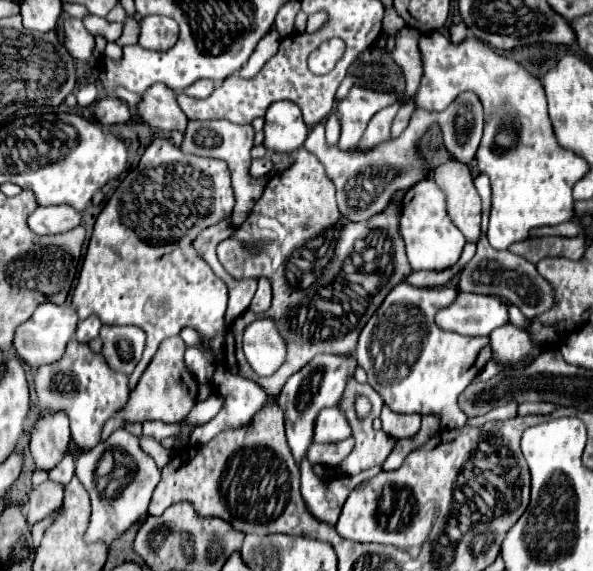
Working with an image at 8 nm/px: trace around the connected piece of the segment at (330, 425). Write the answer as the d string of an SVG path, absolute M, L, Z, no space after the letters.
M326 408L320 412L314 428L314 442L340 442L352 436L352 430L338 408Z

